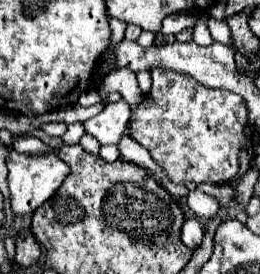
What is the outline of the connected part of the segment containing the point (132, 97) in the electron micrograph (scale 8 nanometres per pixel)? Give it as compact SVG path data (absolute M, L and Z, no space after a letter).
M114 69L112 73L108 73L104 77L102 87L98 89L98 95L102 99L106 99L108 93L112 93L112 91L118 91L124 97L124 101L128 101L131 113L138 109L138 104L143 99L143 93L136 81L136 73L130 69Z

